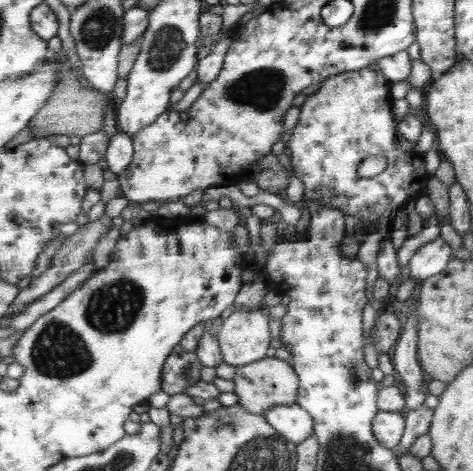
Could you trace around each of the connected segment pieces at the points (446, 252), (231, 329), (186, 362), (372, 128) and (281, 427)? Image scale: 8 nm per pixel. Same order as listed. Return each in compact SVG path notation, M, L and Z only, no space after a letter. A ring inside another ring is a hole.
M438 237L419 248L410 259L410 276L417 282L442 273L444 266L452 260L452 248Z
M260 308L228 313L219 332L225 363L240 367L261 361L270 348L268 328L268 316Z
M196 351L172 354L165 367L163 391L170 396L186 394L186 388L202 381L204 366Z
M378 63L342 73L322 82L317 92L307 96L297 124L291 131L287 151L295 175L304 183L304 200L334 206L353 219L354 231L366 238L376 231L384 214L404 210L404 204L423 196L430 180L424 158L416 166L416 152L398 149L390 82ZM368 156L384 156L387 167L372 178L360 177L358 166Z
M296 403L275 407L265 413L266 420L290 442L300 444L313 435L314 422L310 414Z

